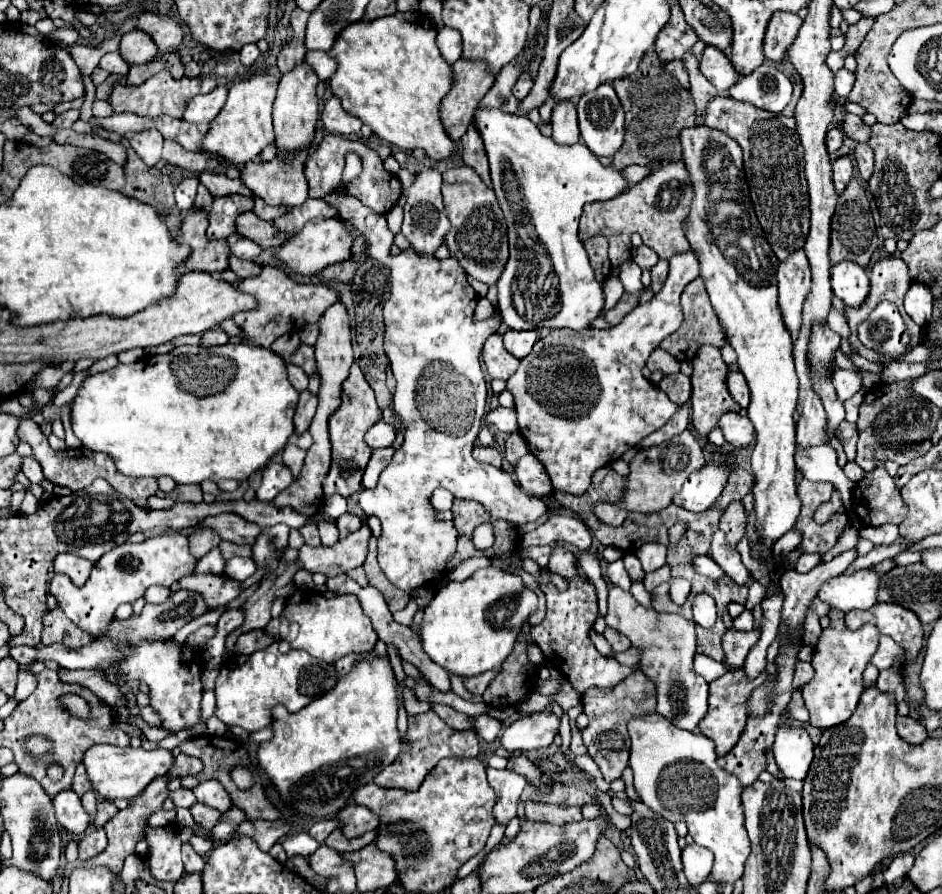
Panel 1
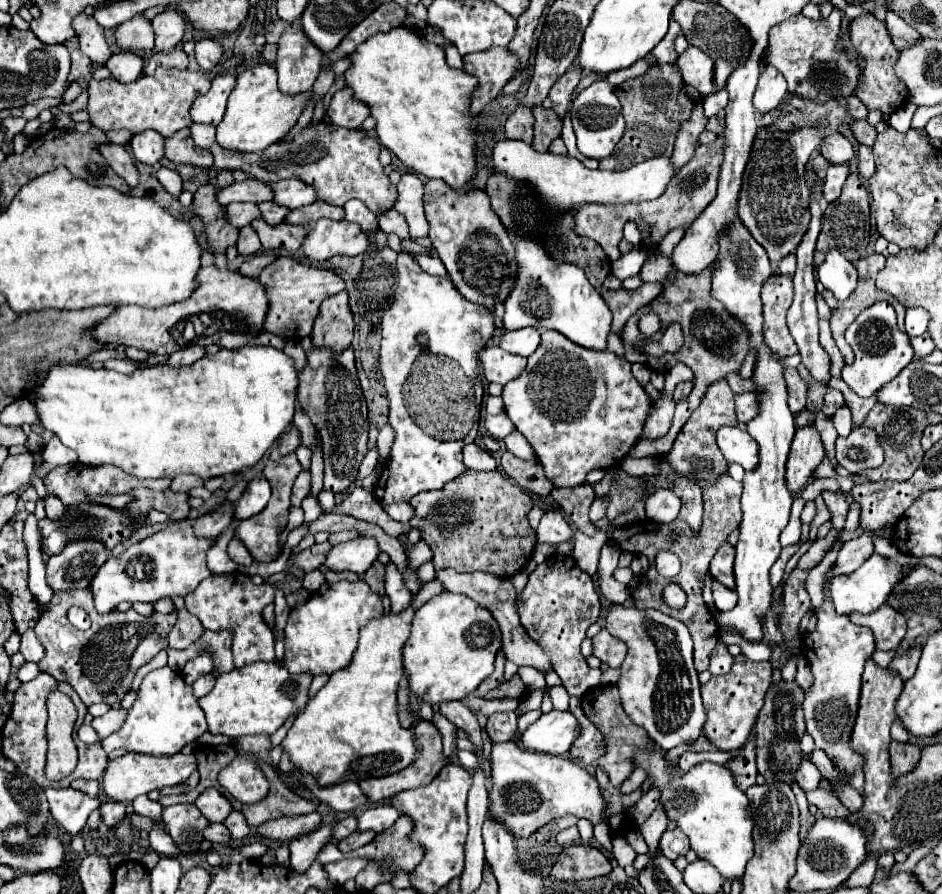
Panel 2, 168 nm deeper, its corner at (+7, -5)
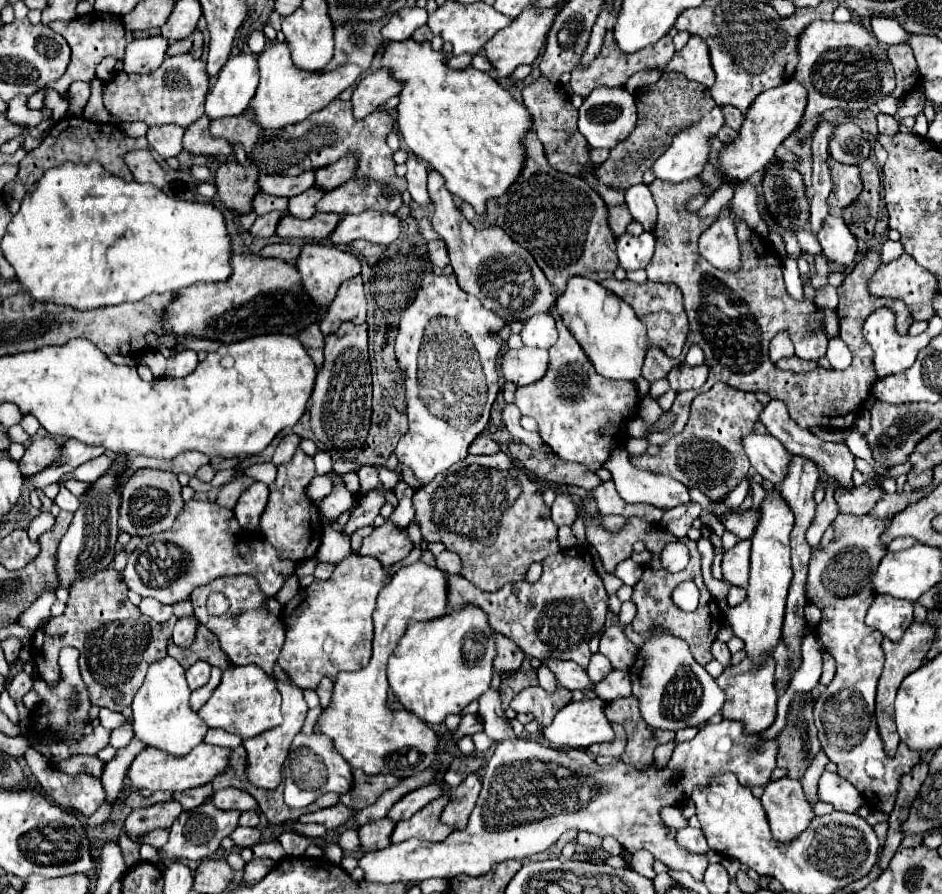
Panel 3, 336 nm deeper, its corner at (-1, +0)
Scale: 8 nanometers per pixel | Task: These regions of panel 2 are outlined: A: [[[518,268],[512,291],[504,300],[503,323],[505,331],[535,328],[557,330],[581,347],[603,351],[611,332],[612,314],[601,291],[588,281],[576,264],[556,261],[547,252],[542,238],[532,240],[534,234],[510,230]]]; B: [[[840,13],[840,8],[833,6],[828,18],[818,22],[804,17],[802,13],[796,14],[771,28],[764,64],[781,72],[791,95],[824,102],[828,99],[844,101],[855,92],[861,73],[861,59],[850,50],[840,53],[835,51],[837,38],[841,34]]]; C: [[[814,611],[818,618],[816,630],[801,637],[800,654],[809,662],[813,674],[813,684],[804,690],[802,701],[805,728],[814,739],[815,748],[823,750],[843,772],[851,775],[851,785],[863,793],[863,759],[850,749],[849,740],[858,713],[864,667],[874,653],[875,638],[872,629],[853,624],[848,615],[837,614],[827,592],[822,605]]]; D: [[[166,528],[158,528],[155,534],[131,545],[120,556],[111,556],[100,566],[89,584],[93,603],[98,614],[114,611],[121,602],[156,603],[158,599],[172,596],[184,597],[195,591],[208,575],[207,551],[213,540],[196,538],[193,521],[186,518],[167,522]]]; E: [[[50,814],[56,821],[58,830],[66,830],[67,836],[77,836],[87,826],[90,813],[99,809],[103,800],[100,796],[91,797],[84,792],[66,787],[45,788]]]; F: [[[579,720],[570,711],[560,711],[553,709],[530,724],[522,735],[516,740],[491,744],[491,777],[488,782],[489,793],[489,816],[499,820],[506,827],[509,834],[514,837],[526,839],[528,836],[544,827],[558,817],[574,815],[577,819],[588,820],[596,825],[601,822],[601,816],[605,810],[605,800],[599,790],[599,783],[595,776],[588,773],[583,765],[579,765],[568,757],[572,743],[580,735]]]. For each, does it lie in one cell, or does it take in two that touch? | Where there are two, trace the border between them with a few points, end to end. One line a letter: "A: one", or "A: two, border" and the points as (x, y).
A: one
B: one
C: one
D: one
E: one
F: two, border (516, 741), (528, 750), (567, 756)

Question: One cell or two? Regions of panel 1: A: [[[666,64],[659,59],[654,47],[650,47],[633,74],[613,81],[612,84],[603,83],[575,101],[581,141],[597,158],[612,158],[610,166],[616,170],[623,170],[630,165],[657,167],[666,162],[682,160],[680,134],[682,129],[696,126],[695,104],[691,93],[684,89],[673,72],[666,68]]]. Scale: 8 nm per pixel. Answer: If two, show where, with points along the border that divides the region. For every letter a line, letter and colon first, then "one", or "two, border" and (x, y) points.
A: two, border (612, 84), (624, 111), (623, 142), (612, 157)

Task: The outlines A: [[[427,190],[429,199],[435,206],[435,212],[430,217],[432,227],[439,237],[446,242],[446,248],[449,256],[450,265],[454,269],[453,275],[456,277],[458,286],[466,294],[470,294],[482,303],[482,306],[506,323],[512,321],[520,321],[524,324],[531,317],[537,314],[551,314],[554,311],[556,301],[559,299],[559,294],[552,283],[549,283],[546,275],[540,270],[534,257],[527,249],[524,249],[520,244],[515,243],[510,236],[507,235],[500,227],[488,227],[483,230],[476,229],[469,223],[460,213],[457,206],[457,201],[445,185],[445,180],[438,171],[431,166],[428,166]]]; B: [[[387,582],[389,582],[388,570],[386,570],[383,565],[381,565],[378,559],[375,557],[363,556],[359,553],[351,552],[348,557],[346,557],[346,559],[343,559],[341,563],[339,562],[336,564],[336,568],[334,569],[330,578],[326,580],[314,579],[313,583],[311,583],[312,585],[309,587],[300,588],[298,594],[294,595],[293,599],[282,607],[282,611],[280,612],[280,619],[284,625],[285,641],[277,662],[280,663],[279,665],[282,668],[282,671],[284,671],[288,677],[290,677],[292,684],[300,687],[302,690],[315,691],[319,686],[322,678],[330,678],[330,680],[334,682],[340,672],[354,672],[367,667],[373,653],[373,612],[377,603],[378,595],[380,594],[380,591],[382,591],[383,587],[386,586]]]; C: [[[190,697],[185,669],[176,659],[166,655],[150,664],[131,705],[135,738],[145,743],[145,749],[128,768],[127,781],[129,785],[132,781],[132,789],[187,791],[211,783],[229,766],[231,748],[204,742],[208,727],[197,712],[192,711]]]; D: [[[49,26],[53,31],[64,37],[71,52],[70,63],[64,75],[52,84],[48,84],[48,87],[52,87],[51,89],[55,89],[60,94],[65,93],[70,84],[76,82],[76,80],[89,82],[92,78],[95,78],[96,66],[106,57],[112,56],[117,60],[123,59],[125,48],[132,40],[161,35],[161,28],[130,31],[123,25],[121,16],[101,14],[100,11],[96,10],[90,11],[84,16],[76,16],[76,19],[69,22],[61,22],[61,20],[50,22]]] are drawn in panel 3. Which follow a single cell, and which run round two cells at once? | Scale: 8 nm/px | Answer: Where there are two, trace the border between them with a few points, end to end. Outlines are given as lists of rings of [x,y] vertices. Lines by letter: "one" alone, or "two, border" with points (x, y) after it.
A: one
B: one
C: two, border (203, 742), (200, 742), (186, 754), (180, 756), (149, 745), (145, 746)
D: one

